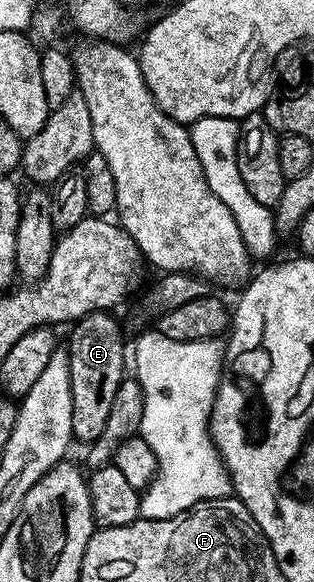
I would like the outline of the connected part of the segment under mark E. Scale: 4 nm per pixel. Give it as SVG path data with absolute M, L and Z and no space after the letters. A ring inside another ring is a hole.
M108 312L85 315L72 326L67 343L70 359L72 422L74 438L85 445L103 435L112 402L125 378L125 345L118 323Z

